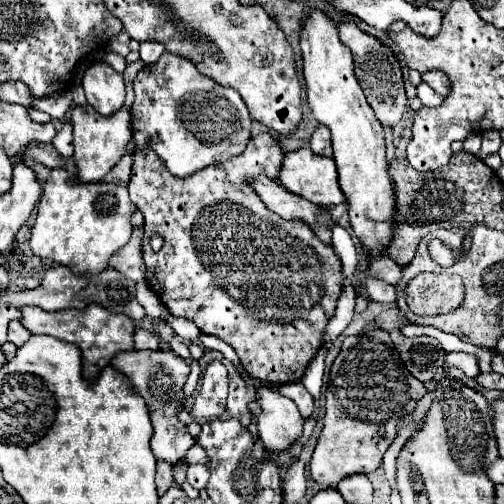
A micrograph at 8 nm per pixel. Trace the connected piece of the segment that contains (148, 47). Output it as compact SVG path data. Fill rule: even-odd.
M146 41L146 43L140 45L140 59L142 59L146 65L152 63L152 61L154 61L156 57L160 57L162 53L164 53L164 47L162 47L160 43L152 43L152 41L148 43L148 41Z

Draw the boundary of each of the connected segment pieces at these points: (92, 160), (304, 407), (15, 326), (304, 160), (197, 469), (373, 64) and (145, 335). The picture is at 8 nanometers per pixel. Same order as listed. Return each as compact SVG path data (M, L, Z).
M88 105L88 107L74 107L70 113L70 121L74 123L76 179L78 183L98 183L124 155L124 147L132 135L130 113L126 109L120 109L110 117L102 117Z
M296 381L296 383L286 383L286 385L274 385L274 387L270 387L270 389L276 391L276 393L280 393L280 395L290 397L290 399L298 405L298 409L300 409L300 413L302 413L304 419L310 417L310 413L314 411L314 399L312 399L312 395L304 389L304 385L302 385L300 381Z
M12 321L12 323L8 325L8 341L14 343L16 347L24 345L24 343L30 339L30 335L32 335L32 333L28 333L28 329L24 329L24 325L22 325L20 321Z
M298 149L292 153L286 153L284 163L282 163L282 171L278 181L292 193L316 203L316 205L338 205L338 203L346 203L346 197L340 189L338 183L338 173L336 173L336 163L332 157L320 157L316 153L312 153L312 149Z
M190 465L190 467L188 467L188 479L186 479L186 481L188 481L194 489L204 489L206 483L208 483L208 477L210 477L208 467L204 467L204 465Z
M342 21L338 25L340 31L340 39L344 45L348 45L348 49L352 51L354 57L354 73L356 79L370 103L370 107L374 109L378 121L382 125L396 125L402 119L402 113L406 109L406 93L404 93L404 77L402 77L402 67L400 67L400 59L398 55L386 47L384 43L380 43L376 37L364 33L354 21Z
M138 329L136 335L134 335L134 347L136 349L150 349L150 351L156 351L160 349L160 341L154 333L146 331L146 329Z

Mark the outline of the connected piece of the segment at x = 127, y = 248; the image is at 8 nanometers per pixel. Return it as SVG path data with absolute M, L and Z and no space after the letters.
M142 227L134 229L134 235L128 241L128 245L124 245L112 257L112 263L110 263L114 269L118 269L122 275L126 275L132 281L144 281L146 277L146 269L142 261L142 237L144 237L144 229Z

